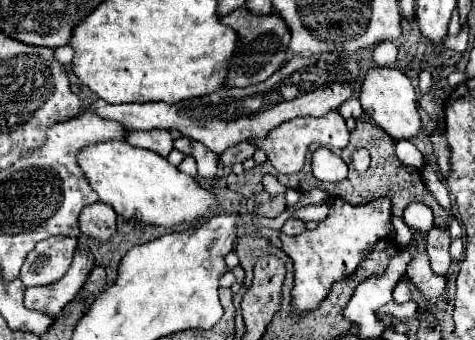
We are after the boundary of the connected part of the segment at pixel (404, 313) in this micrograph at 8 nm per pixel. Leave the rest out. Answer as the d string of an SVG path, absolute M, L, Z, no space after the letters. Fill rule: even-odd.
M408 301L408 303L404 303L404 305L388 303L388 305L382 307L378 313L390 313L390 315L394 315L396 319L412 319L412 317L418 313L418 305L416 305L416 301Z

